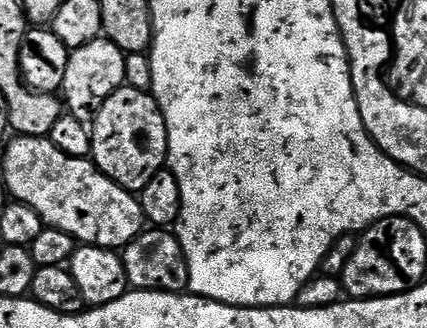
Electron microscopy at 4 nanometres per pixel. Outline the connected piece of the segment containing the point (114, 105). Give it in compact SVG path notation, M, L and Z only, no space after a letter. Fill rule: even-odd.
M127 85L119 87L90 124L92 128L91 160L96 168L122 189L139 193L150 180L165 170L168 161L166 121L158 101L147 91Z

